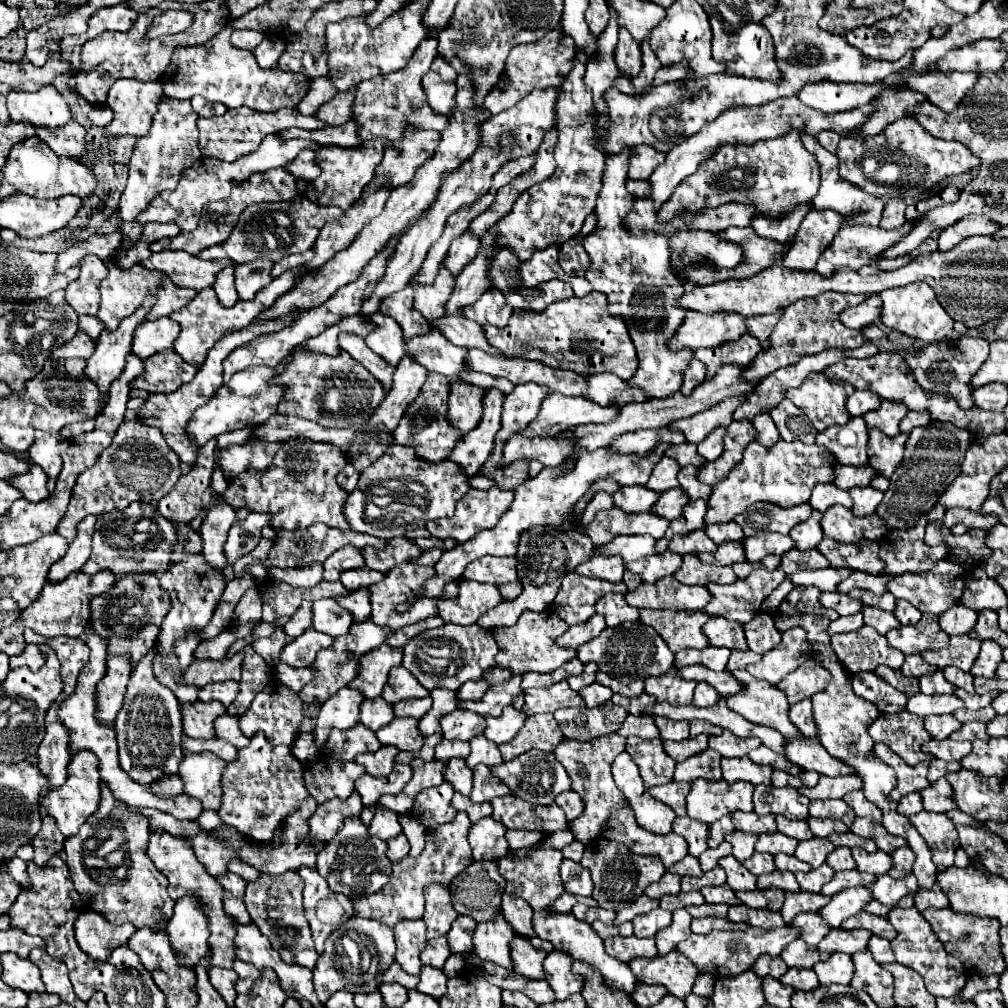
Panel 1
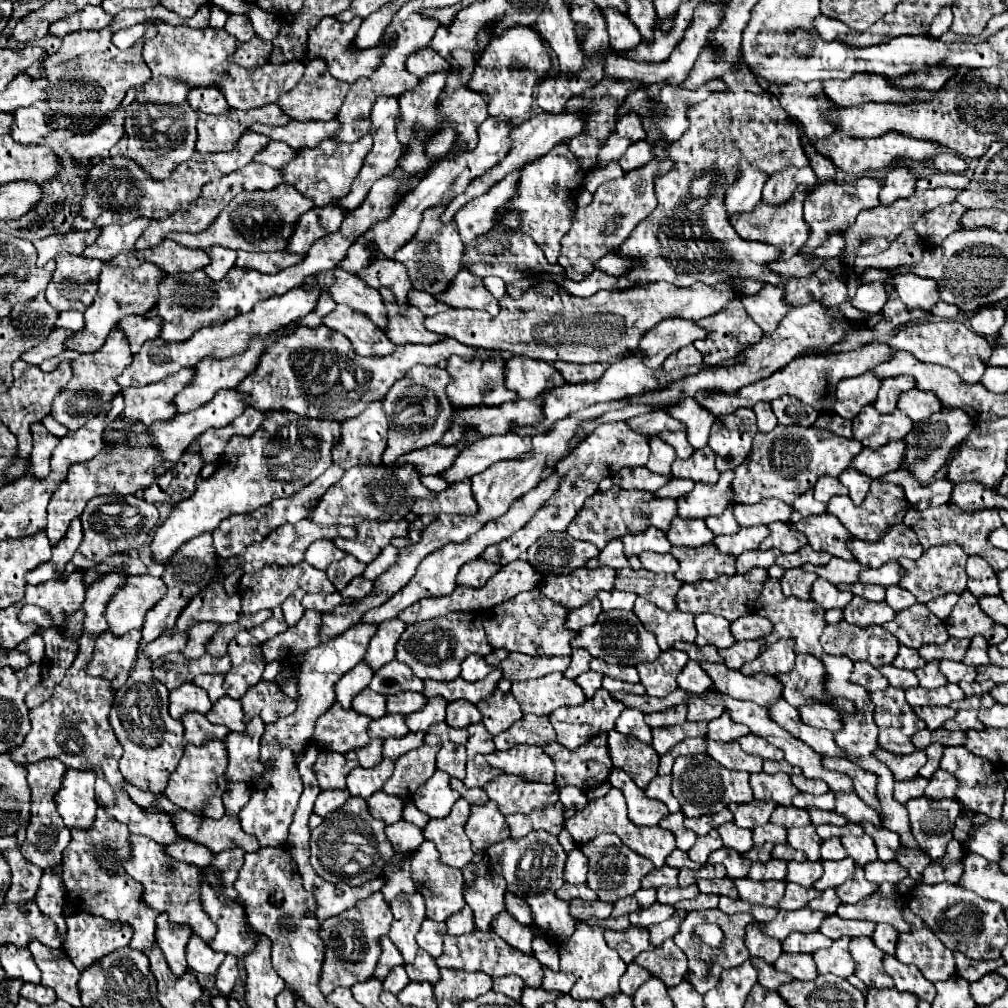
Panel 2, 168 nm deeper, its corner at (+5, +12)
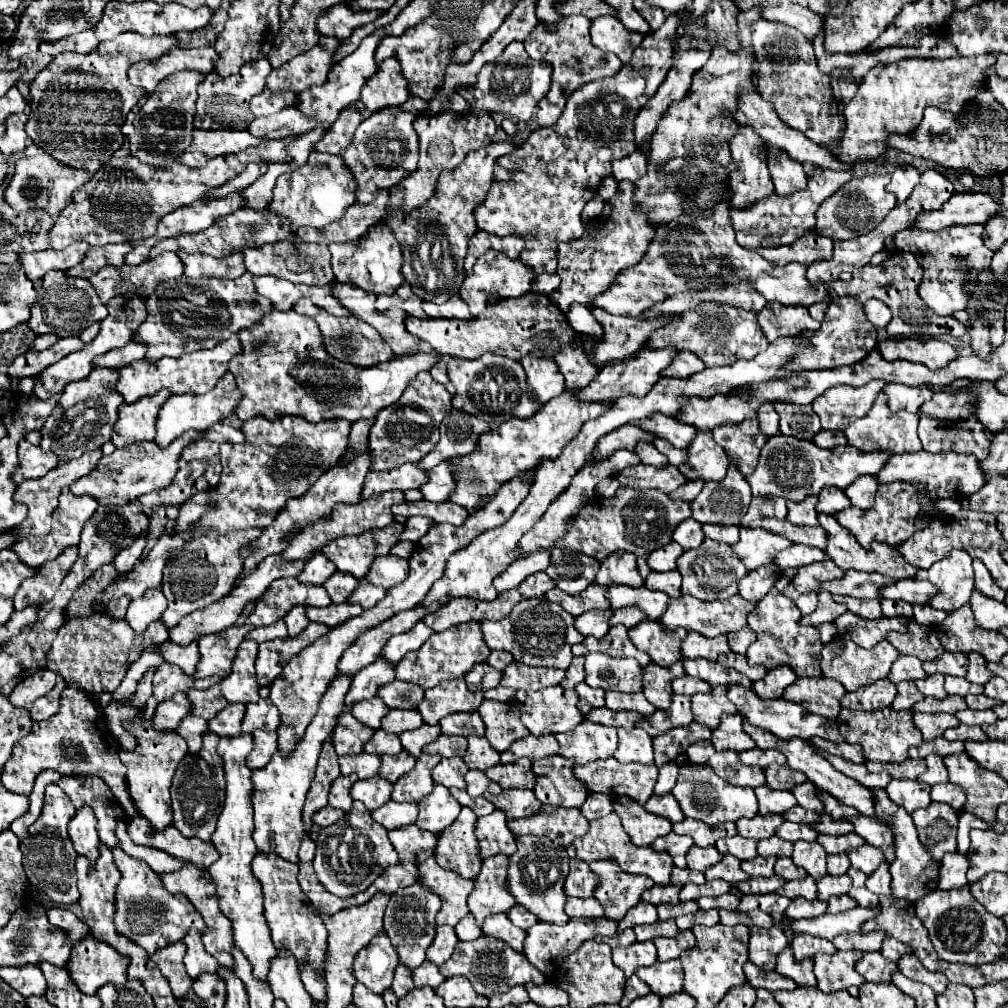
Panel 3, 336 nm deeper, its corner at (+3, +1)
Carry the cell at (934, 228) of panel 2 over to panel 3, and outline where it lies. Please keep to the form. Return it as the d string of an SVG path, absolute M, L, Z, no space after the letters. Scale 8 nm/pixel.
M966 224L966 226L948 226L948 230L900 230L896 234L896 248L908 250L916 258L924 258L924 280L920 282L920 298L924 304L934 310L938 316L950 316L954 310L966 308L966 274L968 270L982 270L992 260L992 250L982 244L982 226Z

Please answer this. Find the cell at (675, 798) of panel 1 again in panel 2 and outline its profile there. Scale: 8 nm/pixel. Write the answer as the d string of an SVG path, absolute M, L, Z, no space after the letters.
M672 775L656 777L656 779L650 783L650 787L646 787L644 793L646 793L646 797L650 797L650 799L662 801L662 803L668 807L668 811L674 813L674 811L680 809L680 803L678 803L678 799L672 795L670 783L672 783Z

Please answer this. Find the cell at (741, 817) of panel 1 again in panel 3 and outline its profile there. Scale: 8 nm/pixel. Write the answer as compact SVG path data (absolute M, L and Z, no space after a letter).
M768 814L768 816L754 816L754 818L740 818L736 820L738 834L744 838L754 838L754 840L764 840L774 836L778 826L782 824L780 814Z

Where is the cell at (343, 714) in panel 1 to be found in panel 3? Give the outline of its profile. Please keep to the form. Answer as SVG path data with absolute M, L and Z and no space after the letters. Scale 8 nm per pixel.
M376 660L360 670L346 694L346 708L350 710L360 700L370 700L376 696L376 690L394 680L394 666L388 666L384 660Z

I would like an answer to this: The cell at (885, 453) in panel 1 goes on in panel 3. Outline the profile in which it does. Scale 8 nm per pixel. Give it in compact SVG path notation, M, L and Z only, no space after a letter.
M880 392L872 410L856 422L856 436L848 436L848 444L864 450L864 452L890 452L890 454L902 454L902 452L918 452L922 450L916 426L918 426L918 414L892 414L884 402L884 394Z

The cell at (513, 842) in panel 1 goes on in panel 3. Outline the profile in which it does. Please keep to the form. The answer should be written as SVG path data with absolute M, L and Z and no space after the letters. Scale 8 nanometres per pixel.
M544 806L544 812L534 814L532 818L510 820L508 828L514 836L546 836L558 846L570 846L576 838L580 838L580 834L588 832L588 820L580 814L578 808Z

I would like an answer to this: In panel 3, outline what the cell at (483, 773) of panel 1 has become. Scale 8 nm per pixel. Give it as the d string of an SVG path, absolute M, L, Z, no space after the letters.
M470 770L470 772L466 774L466 784L468 784L466 792L468 792L472 798L482 796L484 792L500 794L500 790L502 790L496 782L492 782L492 780L490 780L484 772L480 772L480 770Z

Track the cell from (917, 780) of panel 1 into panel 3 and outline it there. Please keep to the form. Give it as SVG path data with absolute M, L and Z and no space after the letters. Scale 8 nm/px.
M908 760L902 764L884 764L884 770L888 770L892 774L892 778L898 778L898 780L904 780L904 778L918 780L918 776L924 774L924 770L926 770L926 762L924 760Z

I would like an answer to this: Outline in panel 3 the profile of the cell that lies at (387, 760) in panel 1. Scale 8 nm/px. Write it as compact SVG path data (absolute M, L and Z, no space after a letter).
M362 752L360 756L342 756L340 758L340 770L342 770L344 776L358 774L358 778L364 780L364 778L378 776L380 762L382 760L380 760L378 754L366 754L366 752Z

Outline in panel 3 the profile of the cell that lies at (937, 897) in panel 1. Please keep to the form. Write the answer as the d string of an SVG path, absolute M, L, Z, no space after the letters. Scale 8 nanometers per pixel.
M948 854L948 858L942 858L938 890L968 886L966 870L968 870L968 858L966 856L962 856L962 854Z

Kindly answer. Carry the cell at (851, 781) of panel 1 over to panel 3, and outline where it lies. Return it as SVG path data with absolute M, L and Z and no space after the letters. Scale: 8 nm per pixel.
M804 782L800 786L796 786L792 790L792 794L796 796L798 804L806 810L814 810L814 812L822 812L824 810L824 804L822 804L822 798L818 794L818 788L812 786L812 782Z

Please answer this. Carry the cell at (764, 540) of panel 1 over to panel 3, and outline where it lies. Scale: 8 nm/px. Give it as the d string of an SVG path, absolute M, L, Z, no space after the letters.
M792 544L790 548L776 554L774 564L780 566L782 570L786 570L786 568L800 568L800 566L806 566L812 562L820 562L824 558L826 558L826 554L822 550L816 550L816 548L804 546L804 544Z

